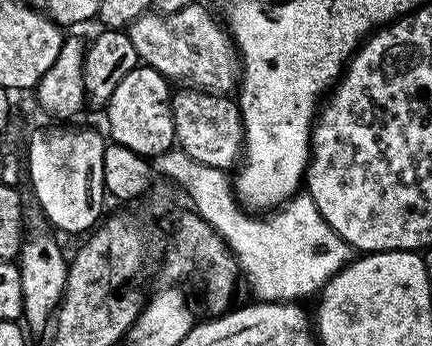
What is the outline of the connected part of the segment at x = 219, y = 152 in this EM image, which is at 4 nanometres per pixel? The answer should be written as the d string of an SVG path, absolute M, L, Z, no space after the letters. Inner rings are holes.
M209 89L181 91L172 96L173 134L176 146L185 150L184 158L194 159L203 165L229 169L242 158L245 126L241 120L241 108L221 93Z

